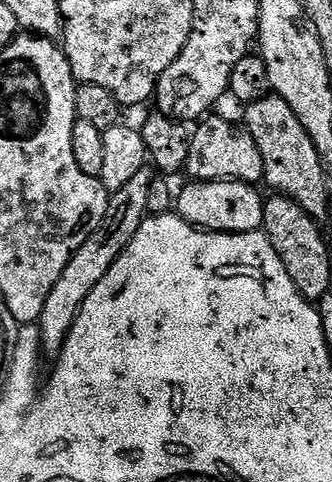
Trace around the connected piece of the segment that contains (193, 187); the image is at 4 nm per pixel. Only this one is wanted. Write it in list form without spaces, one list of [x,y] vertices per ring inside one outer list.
[[[232,179],[208,183],[191,181],[186,185],[188,187],[178,188],[173,207],[189,225],[201,231],[215,231],[218,235],[240,235],[262,228],[265,199],[259,196],[258,186]]]

